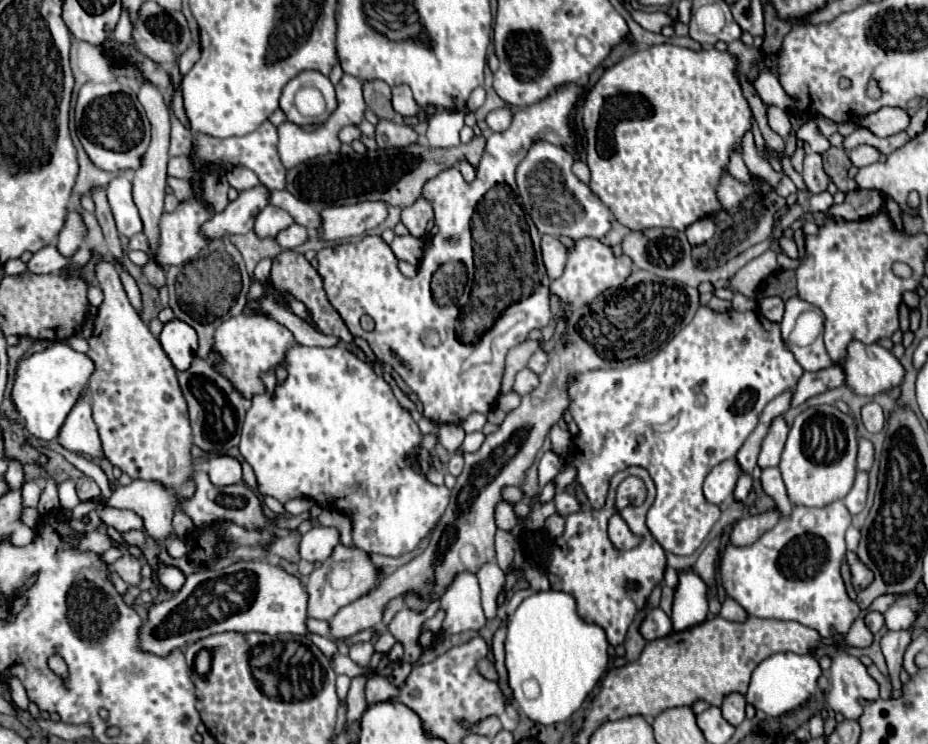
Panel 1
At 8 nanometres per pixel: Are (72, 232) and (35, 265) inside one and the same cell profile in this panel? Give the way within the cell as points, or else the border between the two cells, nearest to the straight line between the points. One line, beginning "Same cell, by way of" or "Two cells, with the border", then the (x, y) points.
Two cells, with the border (56, 244), (56, 248), (59, 250), (59, 253), (62, 253), (64, 256), (72, 256)

